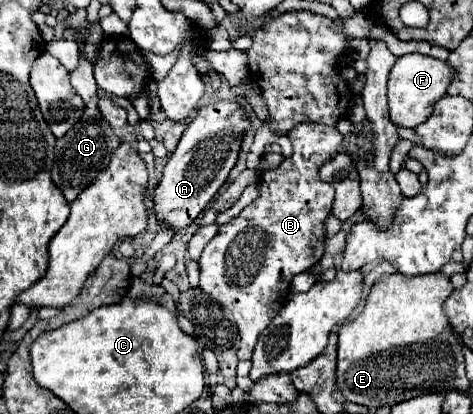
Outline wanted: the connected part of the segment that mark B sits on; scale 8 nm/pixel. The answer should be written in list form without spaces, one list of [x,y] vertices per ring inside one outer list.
[[[303,122],[291,130],[293,156],[283,160],[279,168],[265,172],[259,180],[261,196],[247,206],[235,220],[221,224],[219,232],[213,240],[203,248],[199,256],[201,278],[199,288],[229,308],[235,316],[239,328],[239,360],[251,360],[253,346],[259,334],[271,324],[271,320],[281,312],[291,288],[291,280],[295,274],[311,270],[325,252],[325,218],[331,214],[333,206],[333,186],[319,180],[319,168],[333,154],[339,152],[343,136],[333,126]]]

